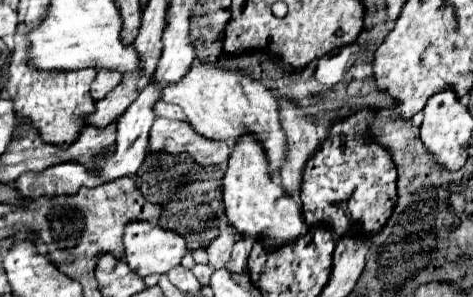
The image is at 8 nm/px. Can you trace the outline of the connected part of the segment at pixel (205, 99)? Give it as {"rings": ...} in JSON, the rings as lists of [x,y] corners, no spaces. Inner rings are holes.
{"rings":[[[197,63],[181,83],[165,87],[163,101],[179,105],[187,115],[189,125],[205,139],[227,141],[227,145],[233,147],[241,135],[253,135],[267,155],[271,179],[279,177],[287,157],[287,137],[279,123],[279,105],[275,95],[259,81],[241,71],[225,71],[211,63]]]}

